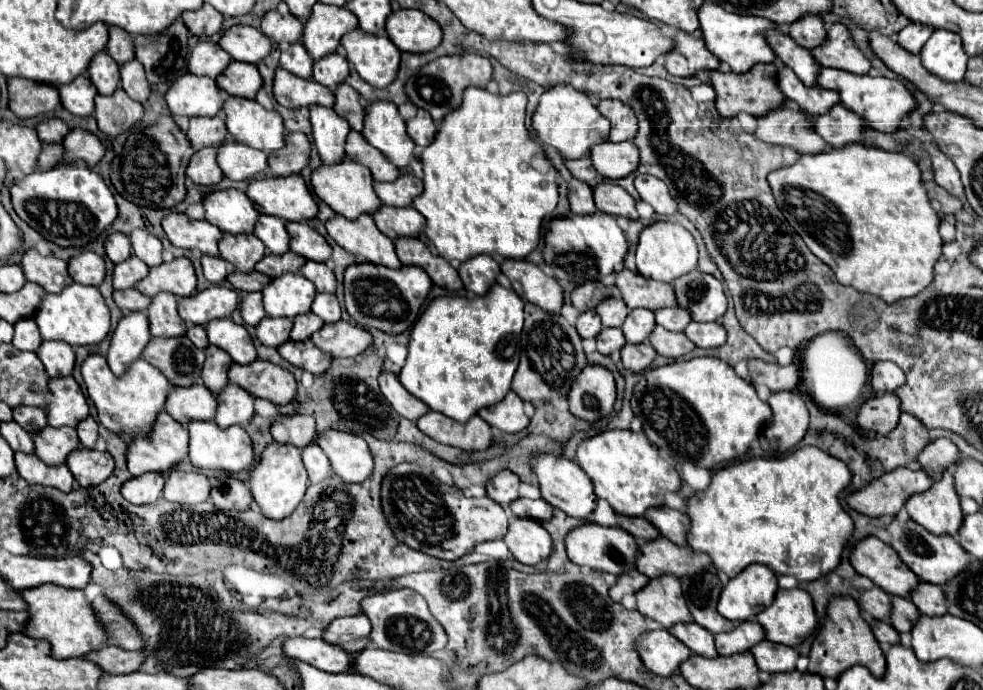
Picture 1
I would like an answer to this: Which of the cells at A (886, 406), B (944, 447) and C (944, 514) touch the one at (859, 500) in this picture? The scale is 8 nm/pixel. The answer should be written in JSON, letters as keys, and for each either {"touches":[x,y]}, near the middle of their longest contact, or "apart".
{"A":"apart","B":{"touches":[926,472]},"C":{"touches":[919,493]}}

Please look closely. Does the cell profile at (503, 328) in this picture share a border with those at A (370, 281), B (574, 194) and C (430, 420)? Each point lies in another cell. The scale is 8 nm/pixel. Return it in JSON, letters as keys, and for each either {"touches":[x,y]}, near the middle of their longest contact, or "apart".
{"A":{"touches":[418,316]},"B":"apart","C":{"touches":[454,419]}}

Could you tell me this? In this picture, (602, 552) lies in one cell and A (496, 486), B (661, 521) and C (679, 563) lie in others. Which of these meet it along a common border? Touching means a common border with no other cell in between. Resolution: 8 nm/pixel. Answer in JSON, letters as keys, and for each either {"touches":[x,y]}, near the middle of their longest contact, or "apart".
{"A":"apart","B":"apart","C":{"touches":[637,555]}}

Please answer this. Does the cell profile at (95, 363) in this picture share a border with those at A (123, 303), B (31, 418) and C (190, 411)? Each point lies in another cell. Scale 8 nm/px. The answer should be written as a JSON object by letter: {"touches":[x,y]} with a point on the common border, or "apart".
{"A":"apart","B":"apart","C":{"touches":[166,399]}}

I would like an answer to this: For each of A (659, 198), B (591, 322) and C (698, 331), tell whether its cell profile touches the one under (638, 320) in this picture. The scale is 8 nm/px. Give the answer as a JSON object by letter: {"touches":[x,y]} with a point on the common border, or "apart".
{"A":"apart","B":"apart","C":"apart"}

